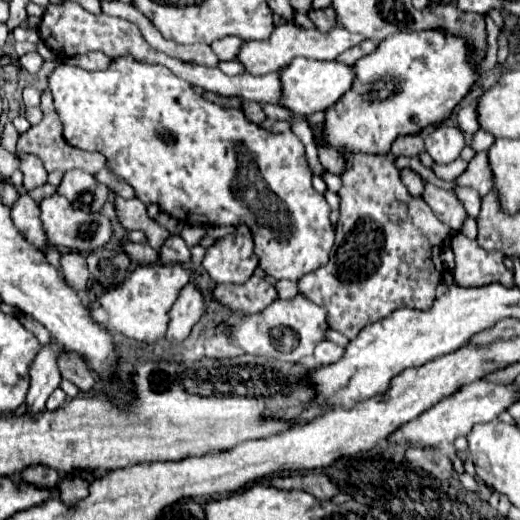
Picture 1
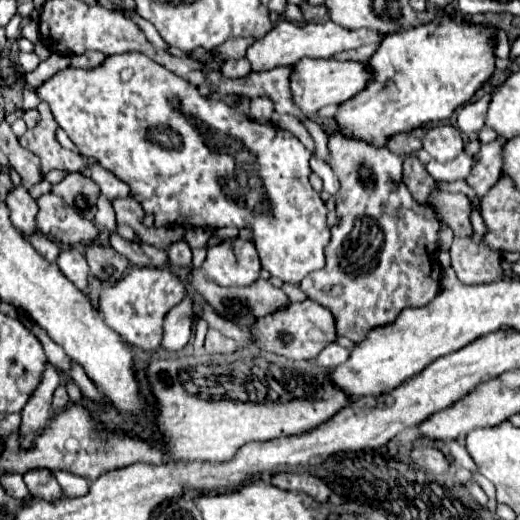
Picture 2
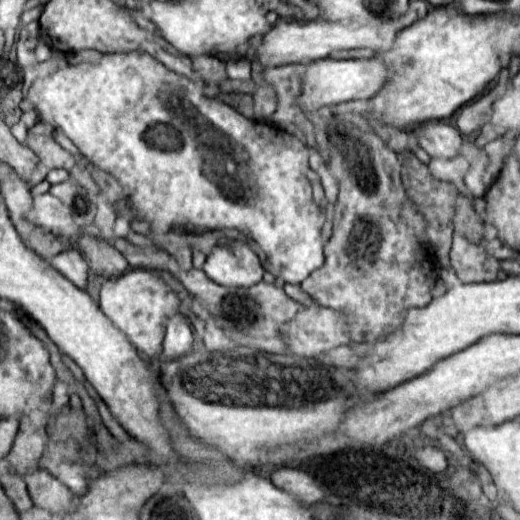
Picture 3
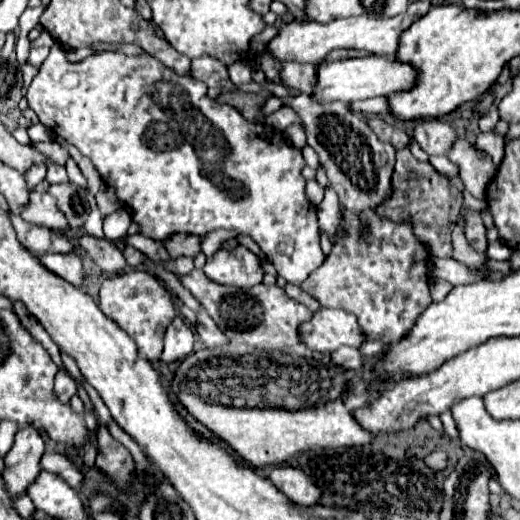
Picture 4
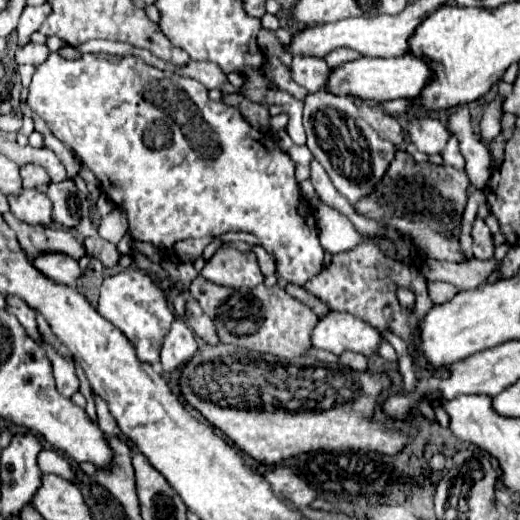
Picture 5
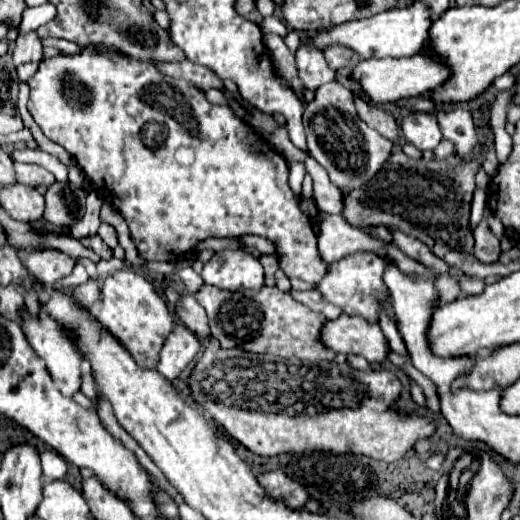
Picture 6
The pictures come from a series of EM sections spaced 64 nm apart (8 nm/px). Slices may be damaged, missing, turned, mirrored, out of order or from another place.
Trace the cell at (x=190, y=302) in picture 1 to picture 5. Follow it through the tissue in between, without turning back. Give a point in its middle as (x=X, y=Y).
(x=180, y=345)

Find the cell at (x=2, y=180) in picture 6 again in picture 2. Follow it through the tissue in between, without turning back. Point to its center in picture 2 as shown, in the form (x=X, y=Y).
(x=23, y=208)

